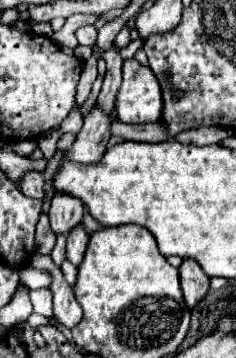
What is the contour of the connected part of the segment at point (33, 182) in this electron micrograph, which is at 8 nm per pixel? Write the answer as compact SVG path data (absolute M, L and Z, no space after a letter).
M30 170L22 176L20 180L20 190L24 196L28 198L36 198L36 200L42 200L44 198L44 178L42 178L42 172L36 172L36 170Z

